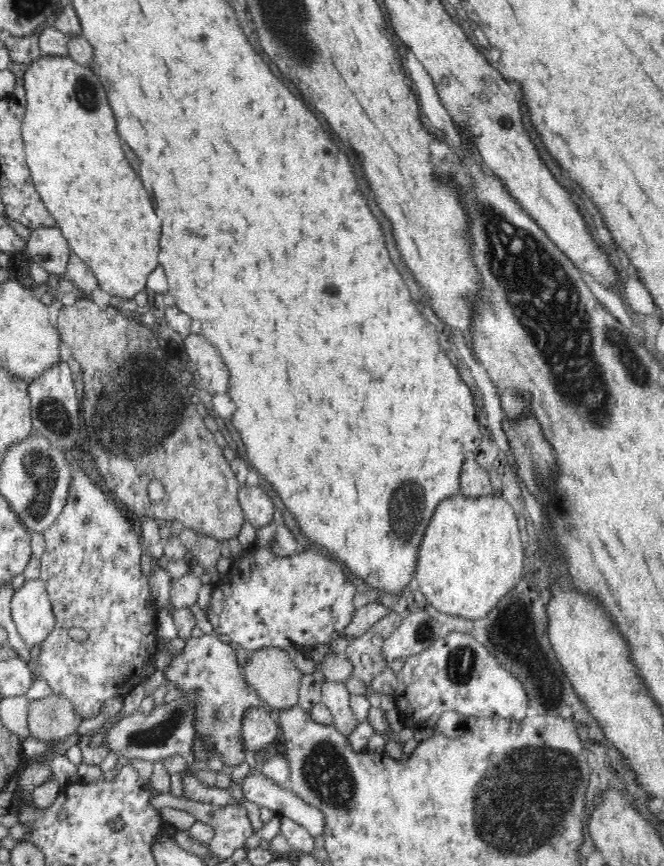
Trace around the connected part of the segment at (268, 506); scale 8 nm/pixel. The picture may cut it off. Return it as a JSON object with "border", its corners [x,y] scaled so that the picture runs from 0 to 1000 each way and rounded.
{"border":[[[361,559],[358,580],[367,590],[370,600],[383,609],[396,609],[410,604],[413,580],[389,559],[381,561]]]}

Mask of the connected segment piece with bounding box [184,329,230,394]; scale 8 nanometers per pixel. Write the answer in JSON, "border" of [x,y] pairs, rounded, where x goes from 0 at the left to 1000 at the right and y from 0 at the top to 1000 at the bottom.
{"border":[[[295,380],[286,387],[277,388],[277,397],[286,420],[298,427],[300,446],[316,454],[343,454],[346,434],[325,402],[307,388],[301,388]]]}

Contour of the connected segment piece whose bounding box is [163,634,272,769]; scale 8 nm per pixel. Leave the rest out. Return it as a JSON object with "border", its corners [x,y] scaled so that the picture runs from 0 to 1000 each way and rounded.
{"border":[[[303,733],[301,736],[286,736],[279,740],[279,749],[273,756],[262,756],[261,768],[253,770],[248,775],[248,781],[255,785],[255,793],[273,794],[276,800],[268,805],[277,805],[280,809],[292,809],[295,812],[295,822],[292,822],[292,842],[295,842],[295,850],[292,850],[292,875],[310,878],[313,880],[312,871],[322,865],[331,870],[337,883],[346,887],[354,887],[367,878],[367,855],[363,848],[364,828],[370,821],[380,816],[398,816],[401,821],[408,821],[410,818],[396,813],[389,806],[384,797],[372,789],[363,771],[358,770],[355,763],[354,747],[342,739],[319,733]]]}

